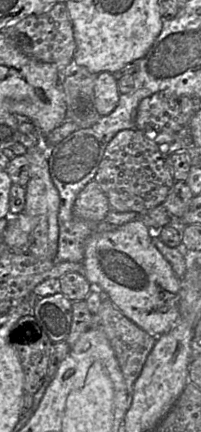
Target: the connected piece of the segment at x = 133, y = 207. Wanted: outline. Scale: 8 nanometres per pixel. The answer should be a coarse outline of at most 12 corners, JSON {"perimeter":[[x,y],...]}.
{"perimeter":[[135,128],[105,148],[94,180],[111,210],[147,213],[176,182]]}

